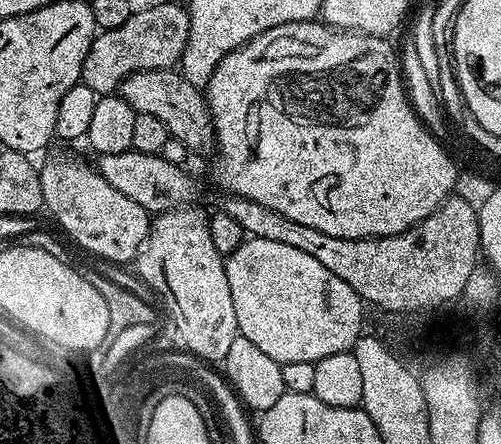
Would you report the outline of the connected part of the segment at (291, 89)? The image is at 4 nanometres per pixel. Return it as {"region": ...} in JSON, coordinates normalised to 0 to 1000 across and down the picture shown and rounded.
{"region":[[[625,41],[535,63],[503,90],[493,90],[481,108],[451,122],[415,178],[411,200],[415,245],[431,295],[427,342],[433,351],[423,387],[431,394],[433,419],[449,423],[449,435],[499,446],[499,455],[533,464],[587,500],[603,500],[603,509],[643,518],[643,527],[667,527],[667,536],[729,541],[808,523],[814,514],[814,252],[824,236],[802,178],[792,110],[782,110],[778,92],[762,81],[737,81],[733,72],[673,68]]]}

